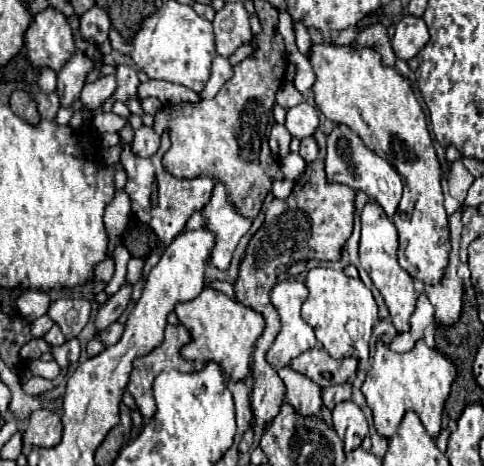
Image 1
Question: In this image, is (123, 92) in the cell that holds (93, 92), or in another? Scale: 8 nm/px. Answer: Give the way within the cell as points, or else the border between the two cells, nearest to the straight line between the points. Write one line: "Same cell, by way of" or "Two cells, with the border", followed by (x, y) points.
Two cells, with the border (100, 109), (104, 101), (109, 99), (118, 88), (115, 74)

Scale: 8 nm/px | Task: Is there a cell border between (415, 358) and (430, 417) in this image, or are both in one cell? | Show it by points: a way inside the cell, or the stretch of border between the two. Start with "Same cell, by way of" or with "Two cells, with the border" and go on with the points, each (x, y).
Same cell, by way of (427, 407)

